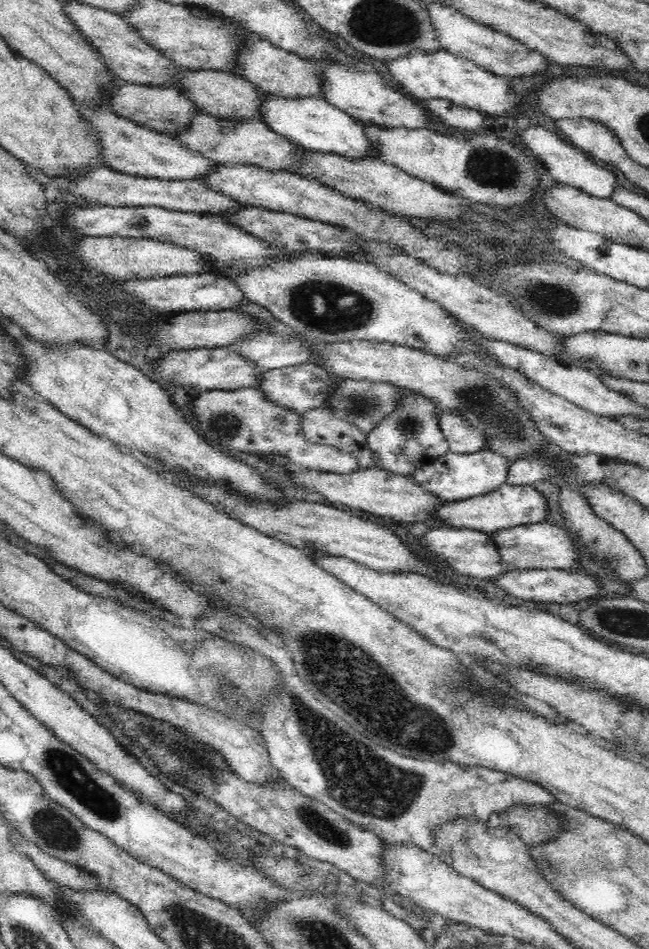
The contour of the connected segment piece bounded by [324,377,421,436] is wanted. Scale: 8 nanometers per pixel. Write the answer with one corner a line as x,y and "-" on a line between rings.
340,377
340,380
334,382
334,390
328,394
328,400
326,400
325,409
331,412
334,415
334,418
338,420
343,420
352,426
360,429
360,432
363,432
367,436
370,436
374,427
379,424
379,422
387,417
388,413
391,413
398,405
399,402
403,399
403,394
412,394
412,395
421,395
415,394
410,390
402,390
402,387
393,386
388,382
370,382
368,379
351,379

